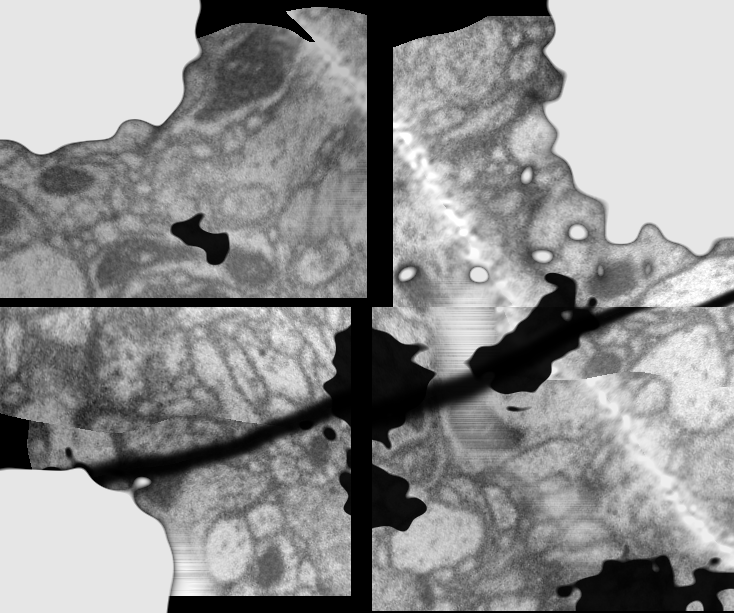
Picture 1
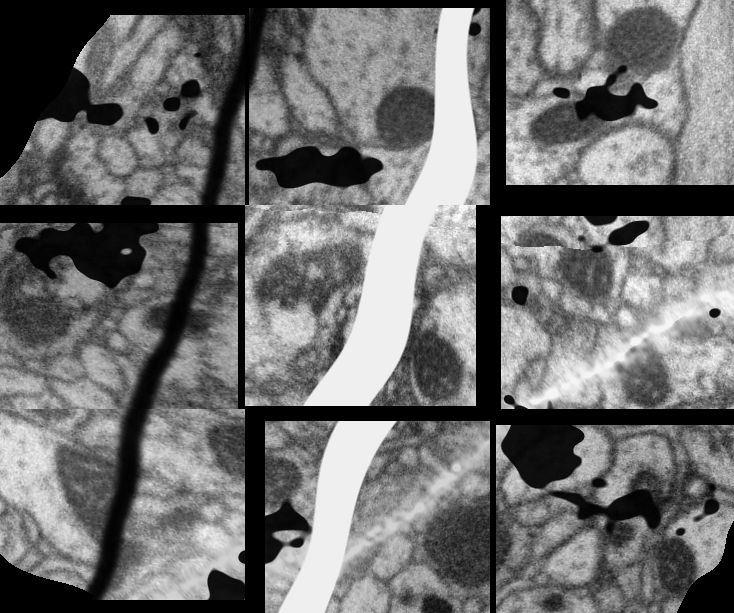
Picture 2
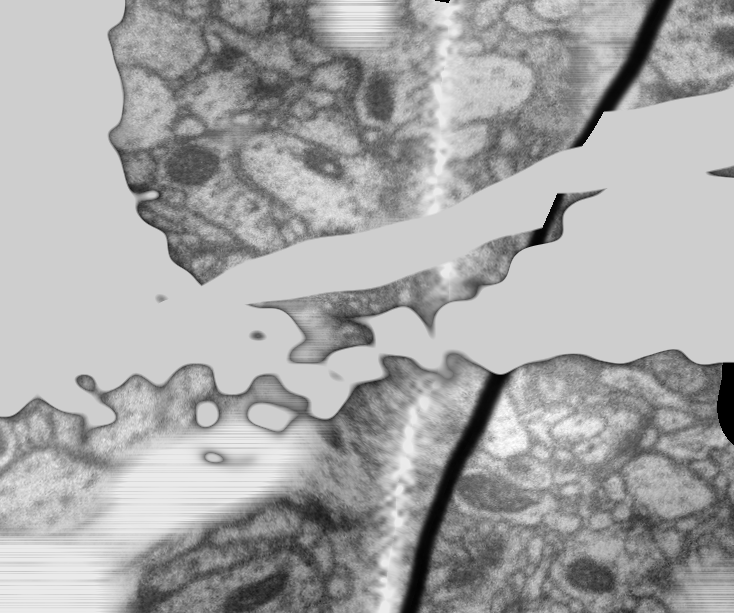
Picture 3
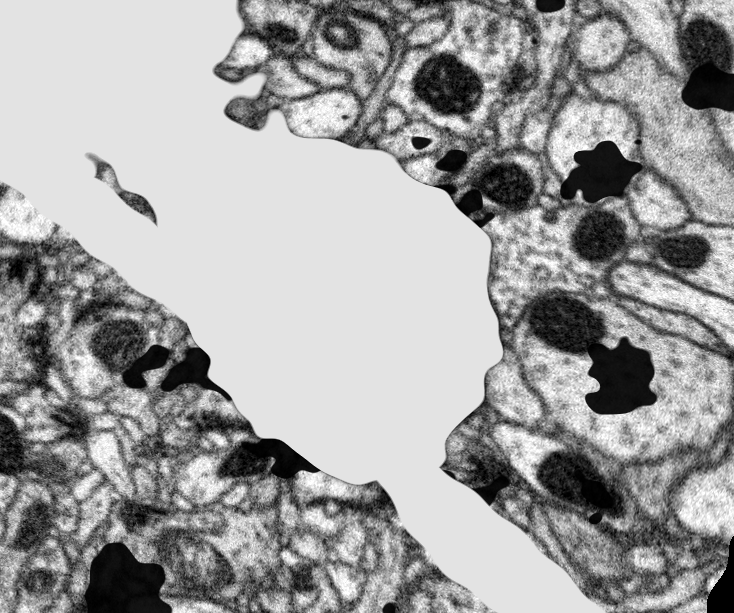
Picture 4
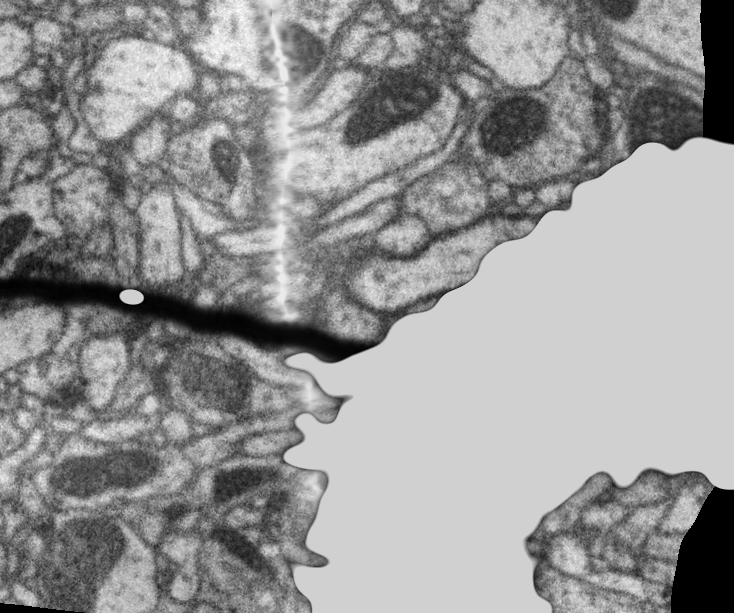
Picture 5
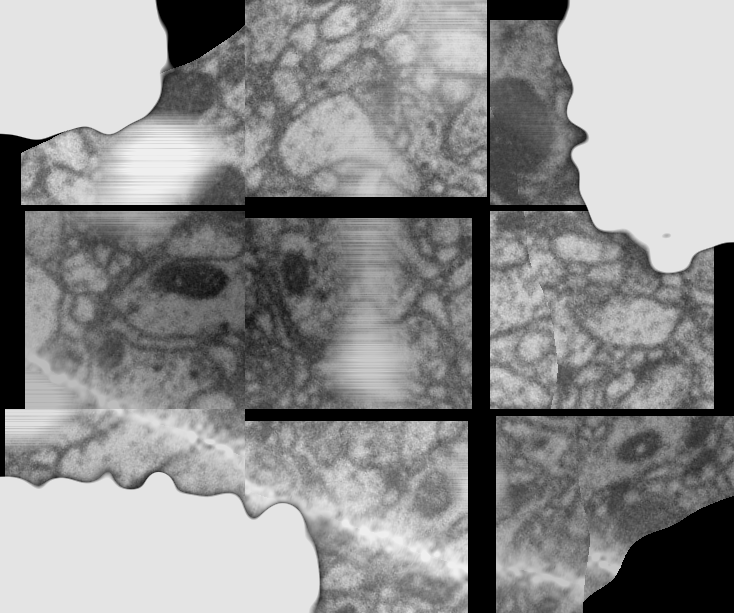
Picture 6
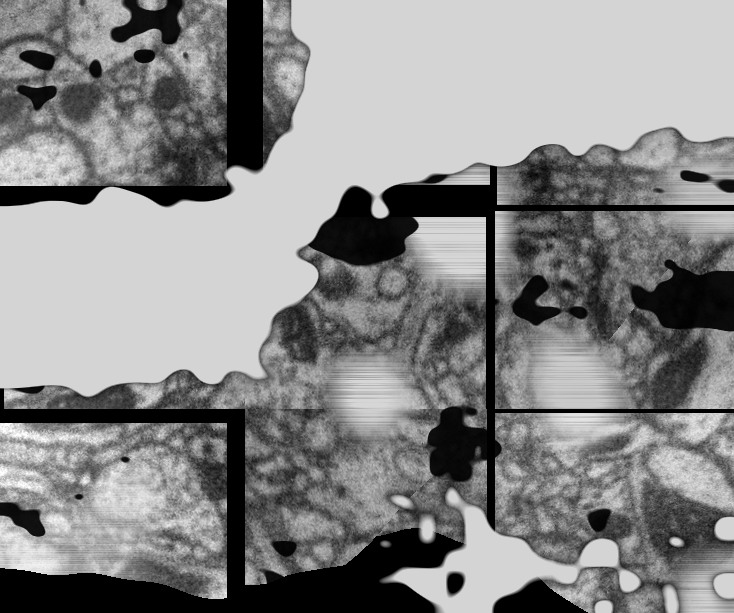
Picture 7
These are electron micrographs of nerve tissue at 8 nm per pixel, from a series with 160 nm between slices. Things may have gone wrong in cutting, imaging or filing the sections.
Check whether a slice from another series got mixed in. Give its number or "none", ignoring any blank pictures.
none

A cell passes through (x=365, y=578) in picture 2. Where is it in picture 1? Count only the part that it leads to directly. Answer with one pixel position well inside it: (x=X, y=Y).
(x=228, y=550)

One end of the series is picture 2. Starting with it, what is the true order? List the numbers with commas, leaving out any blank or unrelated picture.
2, 4, 7, 1, 3, 6, 5

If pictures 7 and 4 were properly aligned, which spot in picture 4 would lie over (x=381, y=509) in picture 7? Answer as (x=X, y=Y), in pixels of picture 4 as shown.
(x=243, y=575)

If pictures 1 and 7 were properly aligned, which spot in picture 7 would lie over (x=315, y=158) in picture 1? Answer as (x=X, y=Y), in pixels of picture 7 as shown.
(x=336, y=459)

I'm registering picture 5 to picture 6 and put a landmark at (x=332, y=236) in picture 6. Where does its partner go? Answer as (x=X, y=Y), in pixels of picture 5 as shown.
(x=174, y=159)

